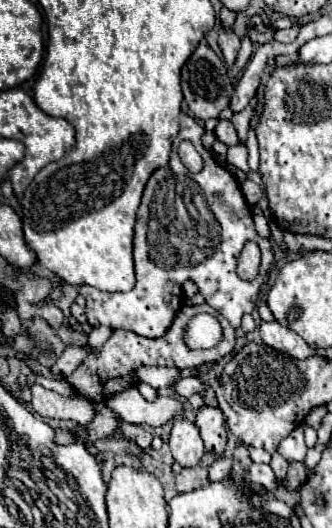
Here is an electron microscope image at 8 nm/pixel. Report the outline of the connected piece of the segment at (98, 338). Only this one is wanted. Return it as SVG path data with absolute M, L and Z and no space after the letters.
M103 327L103 333L91 333L89 335L89 345L91 345L91 349L93 351L99 351L103 345L105 345L105 341L111 337L111 329L109 327Z

